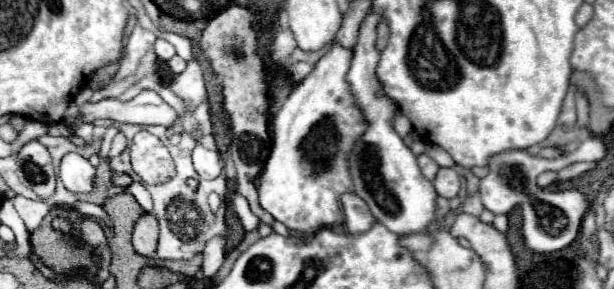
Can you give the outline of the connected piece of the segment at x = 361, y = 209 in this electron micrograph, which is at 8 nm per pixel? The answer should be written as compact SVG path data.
M345 193L341 197L343 201L343 209L345 209L345 231L351 235L361 235L365 231L369 231L369 227L373 225L373 215L367 207L367 203L353 195L353 193Z

